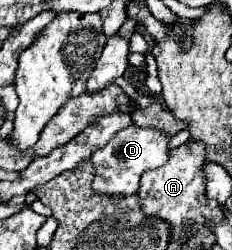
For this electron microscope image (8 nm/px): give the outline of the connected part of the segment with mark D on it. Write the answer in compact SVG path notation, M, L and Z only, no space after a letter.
M131 125L121 129L103 149L97 149L91 155L91 161L97 169L93 187L99 193L109 195L133 195L139 189L139 179L147 169L157 169L169 161L169 139L171 135L153 127Z

